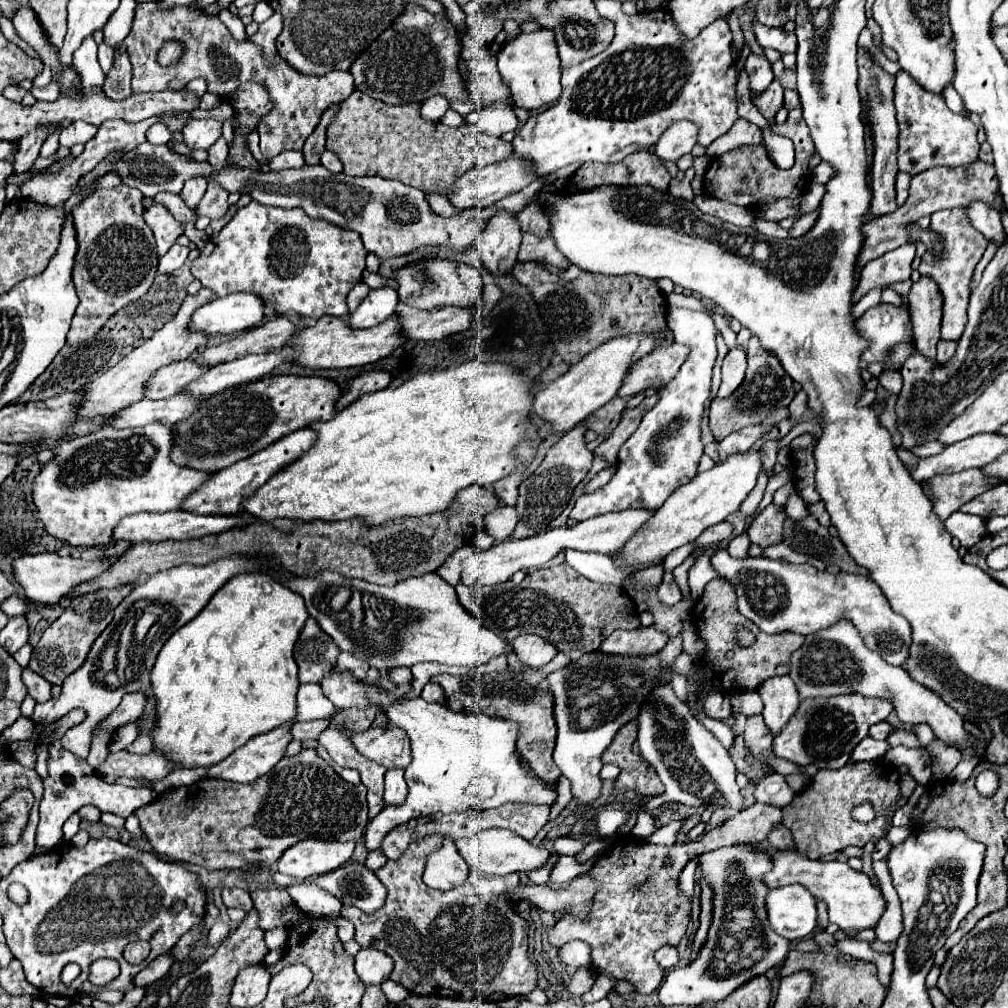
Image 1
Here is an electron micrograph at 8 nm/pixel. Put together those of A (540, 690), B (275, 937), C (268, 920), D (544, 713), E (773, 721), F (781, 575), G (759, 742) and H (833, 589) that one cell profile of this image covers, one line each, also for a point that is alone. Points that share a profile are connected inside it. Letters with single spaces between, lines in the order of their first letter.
A D
B
C
E
F H
G

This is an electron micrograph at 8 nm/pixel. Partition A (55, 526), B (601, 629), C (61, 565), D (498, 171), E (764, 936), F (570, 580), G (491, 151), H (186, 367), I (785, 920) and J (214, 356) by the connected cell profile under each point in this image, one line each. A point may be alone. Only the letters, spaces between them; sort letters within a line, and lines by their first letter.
A
B F
C
D
E
G
H
I
J

